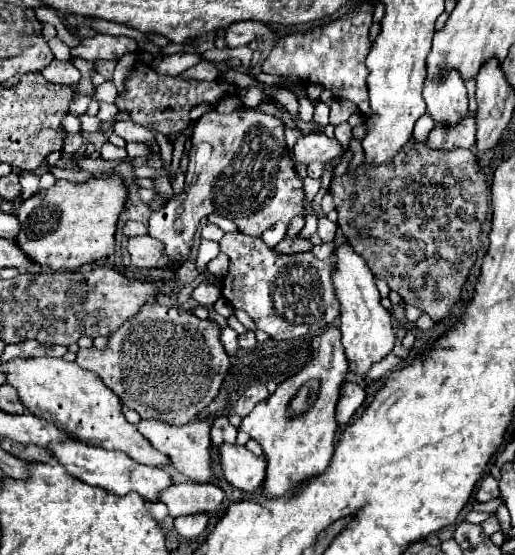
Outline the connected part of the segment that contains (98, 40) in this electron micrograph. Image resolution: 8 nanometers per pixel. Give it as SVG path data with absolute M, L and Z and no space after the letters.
M94 35L84 39L78 47L72 49L72 57L82 57L88 61L100 59L120 59L126 53L136 53L138 43L130 37L112 37L112 35Z

